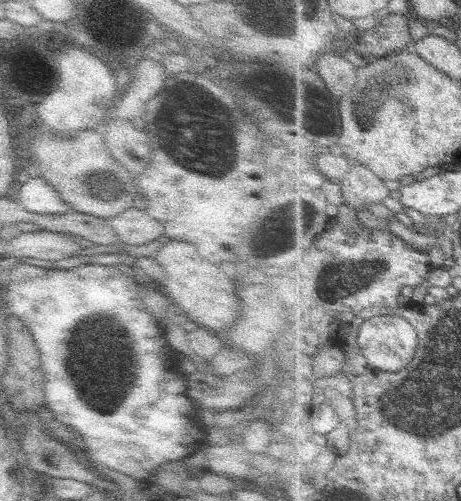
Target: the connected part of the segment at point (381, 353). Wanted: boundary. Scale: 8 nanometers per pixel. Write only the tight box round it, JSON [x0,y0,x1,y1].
[360,312,421,372]

